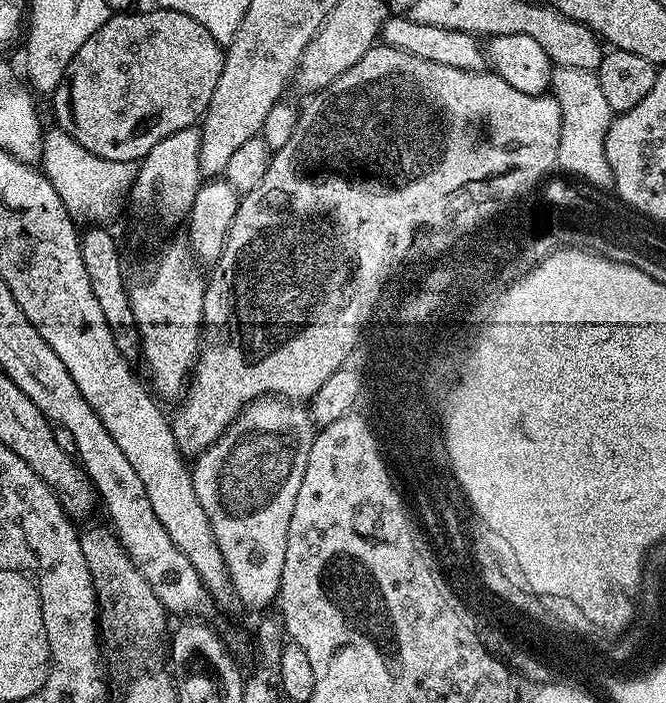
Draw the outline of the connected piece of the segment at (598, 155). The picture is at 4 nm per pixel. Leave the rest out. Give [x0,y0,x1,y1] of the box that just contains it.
[550,66,614,189]

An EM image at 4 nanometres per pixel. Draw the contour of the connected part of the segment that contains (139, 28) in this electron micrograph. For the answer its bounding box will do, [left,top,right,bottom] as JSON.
[55,6,225,162]

